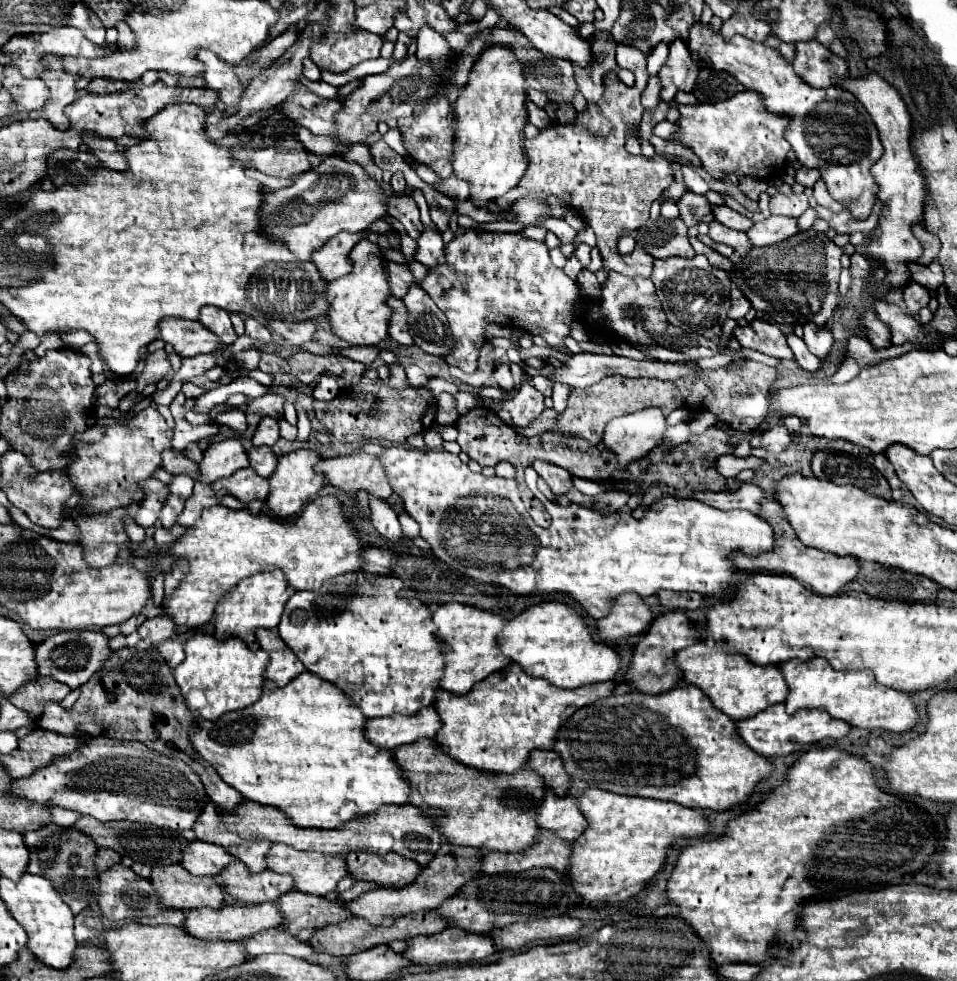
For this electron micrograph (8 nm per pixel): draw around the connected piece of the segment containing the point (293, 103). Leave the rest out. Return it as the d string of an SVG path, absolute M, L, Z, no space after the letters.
M301 85L297 93L289 95L283 101L283 113L301 127L307 127L313 135L337 133L337 123L333 115L339 113L339 107L339 99L323 99L309 91L305 85Z

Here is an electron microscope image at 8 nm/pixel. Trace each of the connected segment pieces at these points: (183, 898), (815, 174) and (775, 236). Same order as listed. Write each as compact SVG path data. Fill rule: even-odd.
M181 865L153 867L151 883L161 895L161 903L173 909L219 909L225 905L225 887L217 885L213 877L195 877Z
M801 167L795 171L795 181L801 183L803 187L811 189L815 185L815 181L819 179L819 171L817 169L807 169L807 167Z
M771 215L769 219L753 223L749 229L749 239L753 247L765 247L765 245L775 245L781 243L783 239L789 239L799 231L797 219L793 217L775 217Z

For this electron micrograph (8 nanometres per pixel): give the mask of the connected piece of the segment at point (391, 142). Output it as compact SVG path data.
M397 127L389 129L383 136L383 140L401 156L407 152L405 147L403 147L403 136Z

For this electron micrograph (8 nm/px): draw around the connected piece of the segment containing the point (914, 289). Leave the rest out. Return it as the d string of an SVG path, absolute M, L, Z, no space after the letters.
M909 283L905 287L905 303L907 303L911 315L917 315L921 307L927 307L929 299L931 299L931 291L925 285Z

